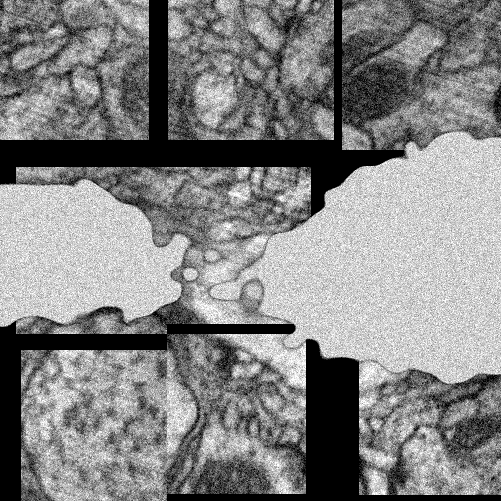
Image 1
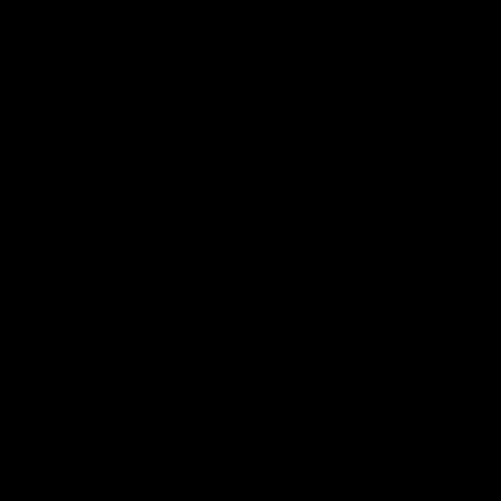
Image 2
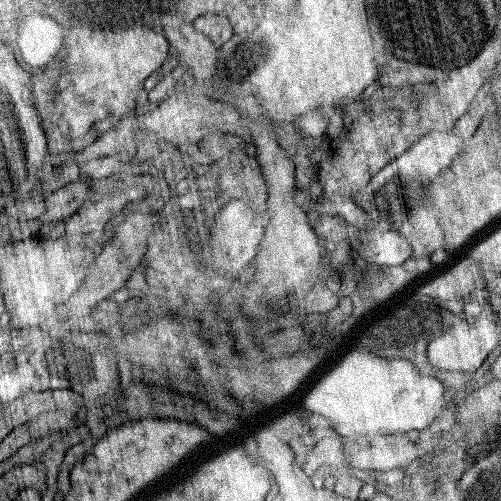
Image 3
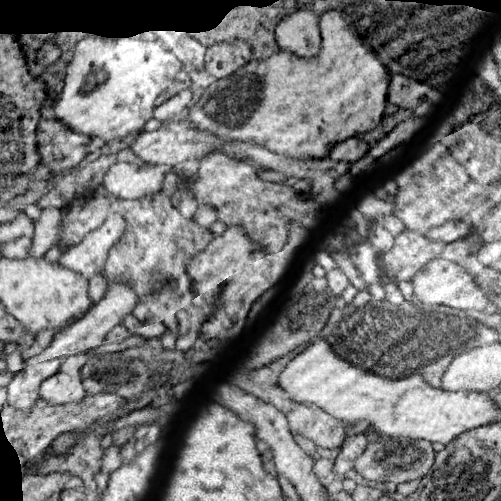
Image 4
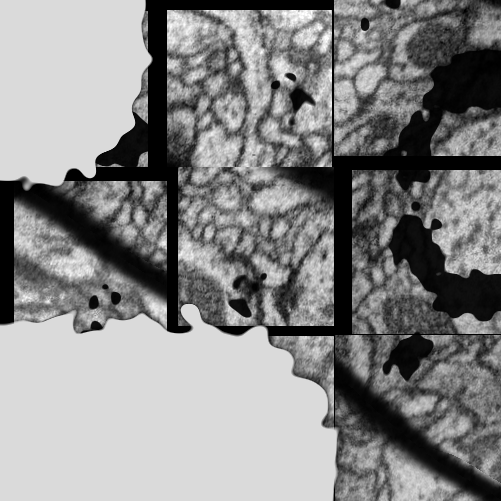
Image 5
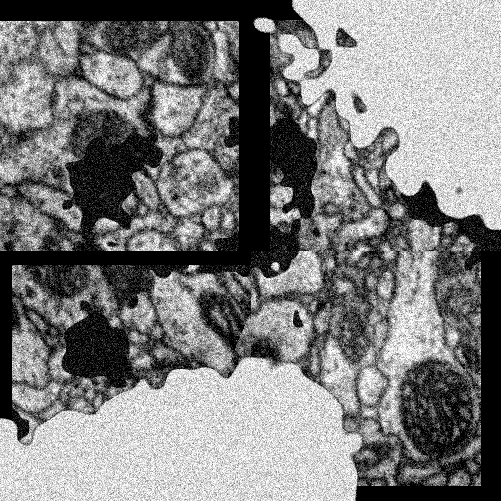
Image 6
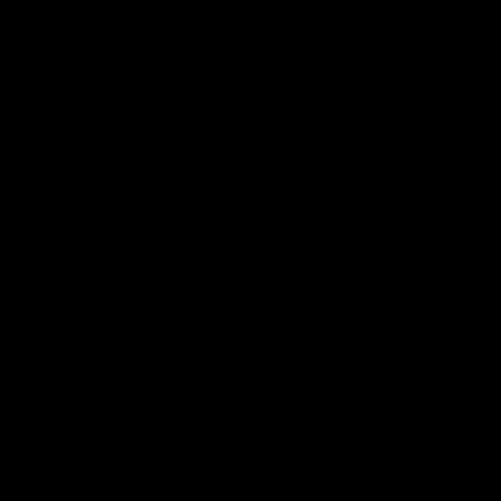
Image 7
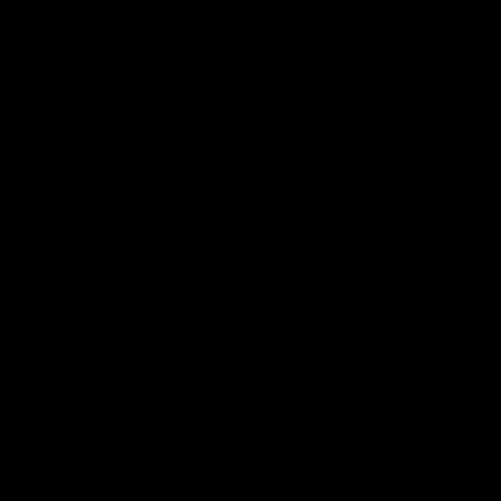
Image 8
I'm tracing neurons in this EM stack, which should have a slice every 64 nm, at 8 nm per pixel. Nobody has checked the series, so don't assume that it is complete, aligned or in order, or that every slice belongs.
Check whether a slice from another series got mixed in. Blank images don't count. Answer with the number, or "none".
6

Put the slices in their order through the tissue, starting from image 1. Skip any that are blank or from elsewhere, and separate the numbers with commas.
1, 5, 3, 4

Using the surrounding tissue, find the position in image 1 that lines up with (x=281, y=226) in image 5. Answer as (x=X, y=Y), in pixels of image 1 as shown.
(x=376, y=421)

